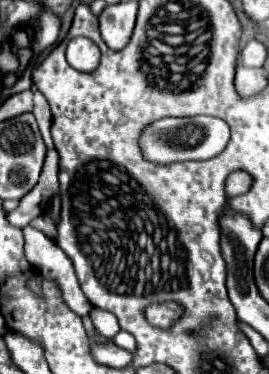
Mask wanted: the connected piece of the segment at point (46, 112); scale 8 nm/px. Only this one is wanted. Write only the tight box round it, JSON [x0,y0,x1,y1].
[34,90,54,150]

